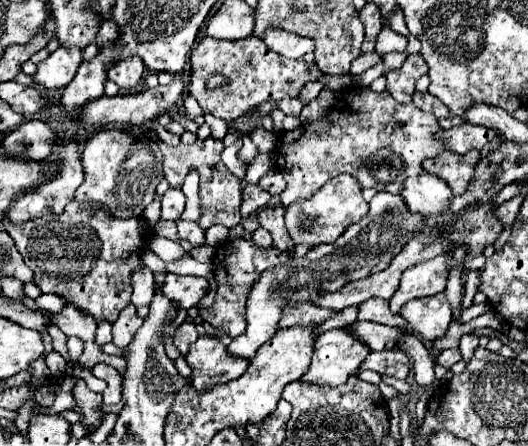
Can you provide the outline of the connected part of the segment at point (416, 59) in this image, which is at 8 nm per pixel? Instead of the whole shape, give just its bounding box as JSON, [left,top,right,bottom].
[385,53,428,103]

